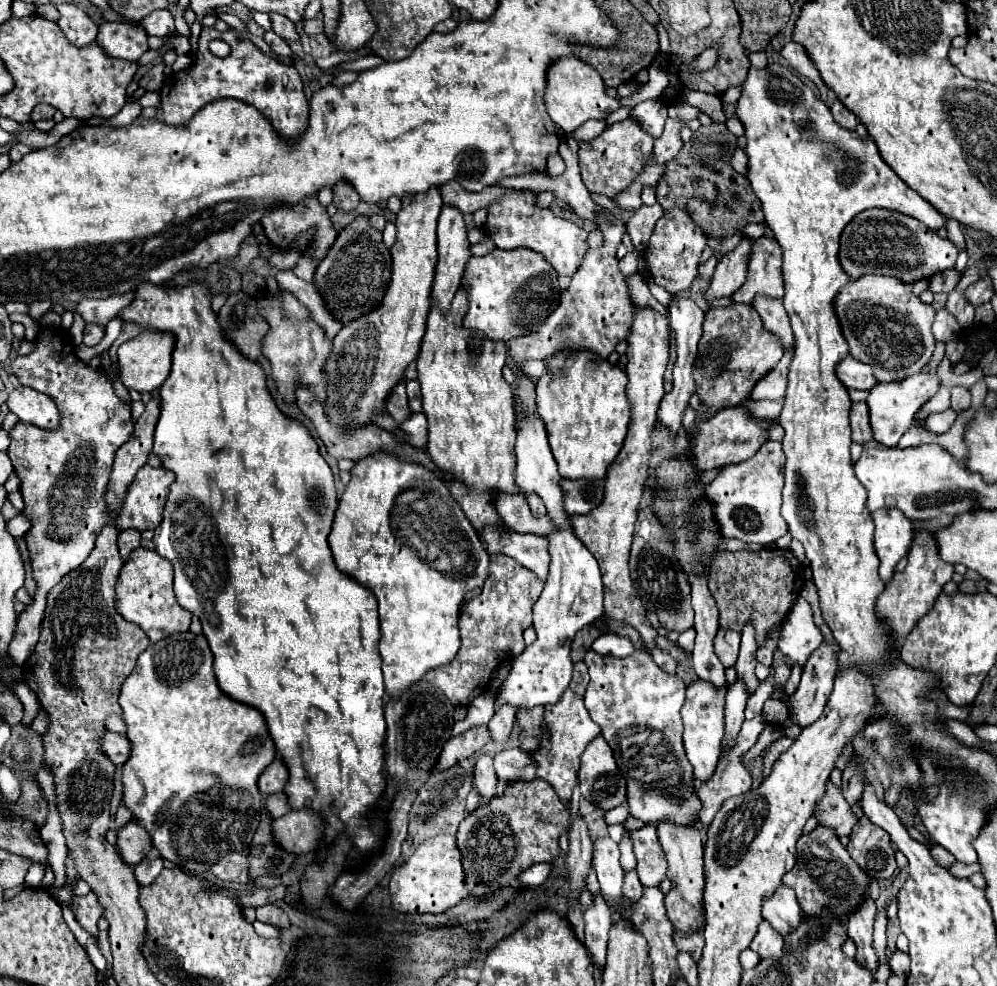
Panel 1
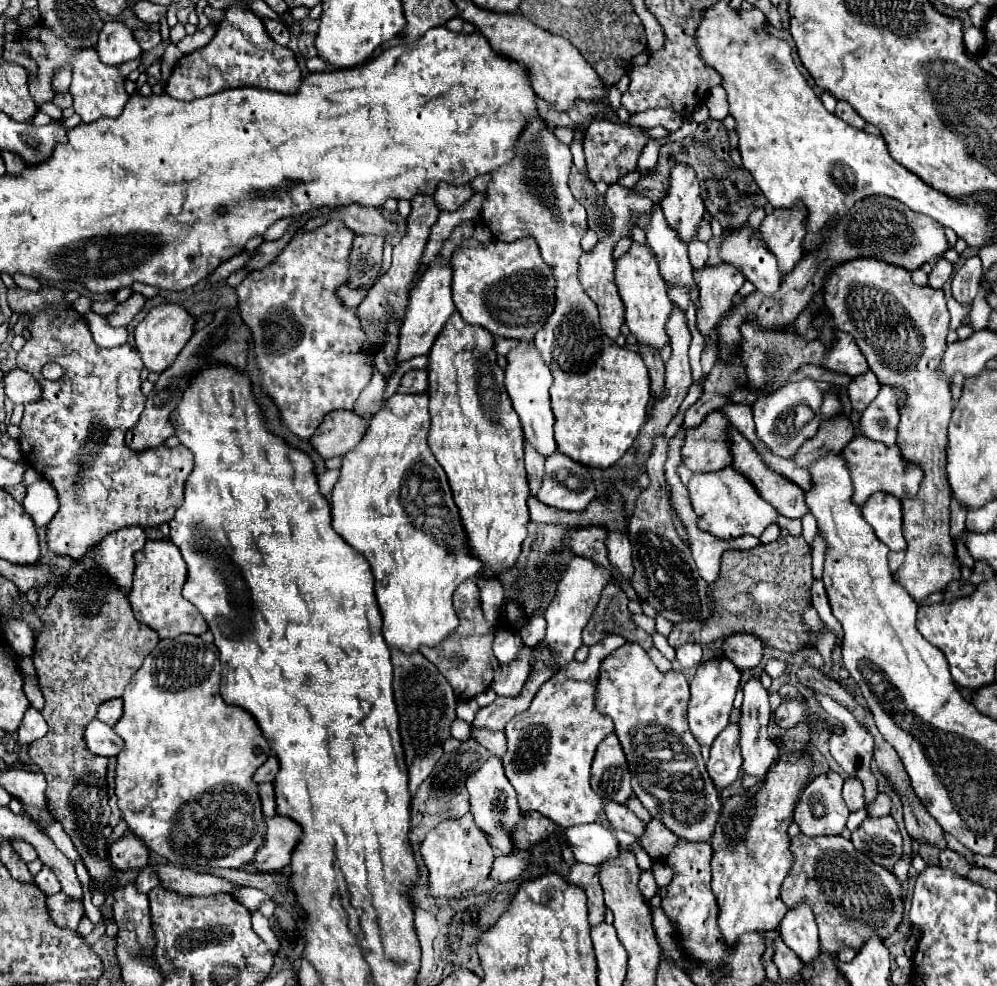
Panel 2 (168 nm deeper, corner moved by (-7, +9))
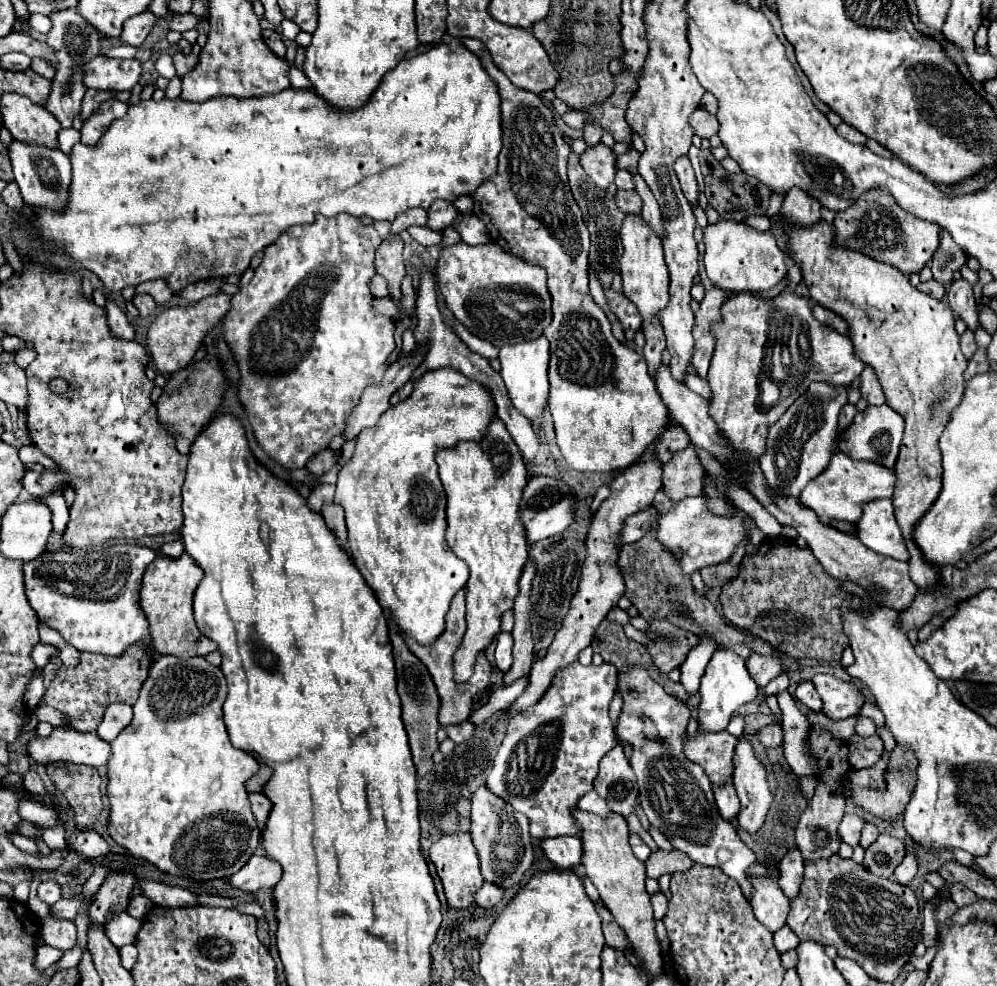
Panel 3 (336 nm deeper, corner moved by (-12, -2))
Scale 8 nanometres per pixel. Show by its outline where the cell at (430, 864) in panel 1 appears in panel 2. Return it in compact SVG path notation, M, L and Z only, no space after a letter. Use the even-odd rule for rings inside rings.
M471 812L457 818L445 820L435 826L425 840L421 842L421 856L429 868L429 890L435 898L465 898L473 892L473 888L489 876L489 868L493 866L493 850L485 844L485 836L473 824Z

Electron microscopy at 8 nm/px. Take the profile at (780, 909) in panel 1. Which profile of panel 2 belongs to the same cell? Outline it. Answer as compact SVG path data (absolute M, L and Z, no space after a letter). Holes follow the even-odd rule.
M797 906L797 910L789 910L779 924L783 942L799 956L801 962L811 964L819 958L819 934L815 916L809 906Z

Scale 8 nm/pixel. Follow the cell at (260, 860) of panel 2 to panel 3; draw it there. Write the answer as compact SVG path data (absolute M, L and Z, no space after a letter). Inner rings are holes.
M252 855L250 861L228 881L236 889L254 893L264 887L276 887L278 879L282 879L282 867L278 867L278 863L274 863L274 859L270 859L266 855L262 855L262 857Z

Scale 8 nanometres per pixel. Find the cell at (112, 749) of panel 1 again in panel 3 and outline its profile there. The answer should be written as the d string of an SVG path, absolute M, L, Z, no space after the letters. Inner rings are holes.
M54 727L50 737L34 737L28 743L28 755L42 765L54 761L82 761L84 765L104 767L110 759L110 745L96 733L78 733L70 727Z

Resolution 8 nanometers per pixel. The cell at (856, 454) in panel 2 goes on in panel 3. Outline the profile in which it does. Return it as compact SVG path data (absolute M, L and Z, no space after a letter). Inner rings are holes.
M836 453L830 459L830 465L812 479L800 493L800 503L814 509L822 523L830 519L856 523L862 517L862 507L876 499L892 499L896 485L894 469L874 463L874 461L854 461L846 453Z

